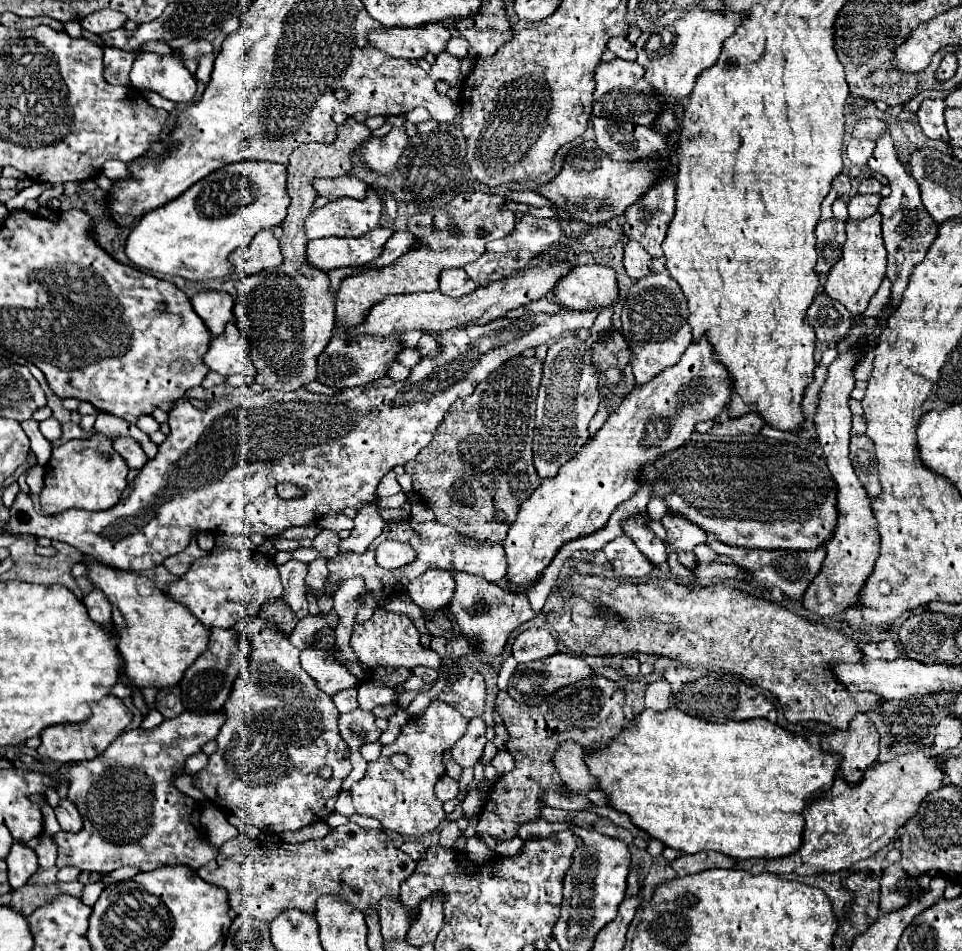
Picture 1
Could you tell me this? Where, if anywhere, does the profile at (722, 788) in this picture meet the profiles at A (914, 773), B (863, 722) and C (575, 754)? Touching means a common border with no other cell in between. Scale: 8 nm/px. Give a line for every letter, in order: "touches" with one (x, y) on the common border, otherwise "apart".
A: touches (818, 796)
B: touches (834, 753)
C: touches (590, 771)

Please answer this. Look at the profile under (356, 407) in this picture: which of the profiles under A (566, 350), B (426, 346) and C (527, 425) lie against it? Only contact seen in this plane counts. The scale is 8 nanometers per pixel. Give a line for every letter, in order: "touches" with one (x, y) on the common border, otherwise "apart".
A: touches (559, 336)
B: touches (438, 344)
C: touches (455, 400)

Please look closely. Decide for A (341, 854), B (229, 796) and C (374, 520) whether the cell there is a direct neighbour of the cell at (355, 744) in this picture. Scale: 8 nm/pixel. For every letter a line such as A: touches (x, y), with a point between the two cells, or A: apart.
A: apart
B: touches (339, 731)
C: apart

